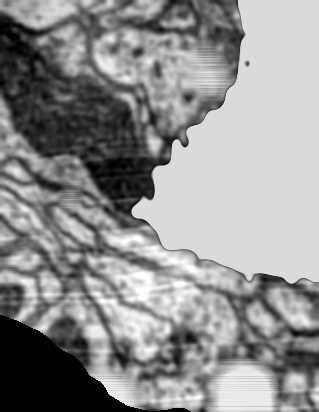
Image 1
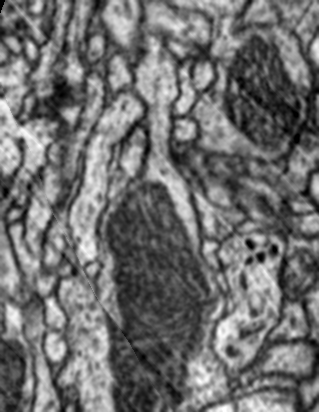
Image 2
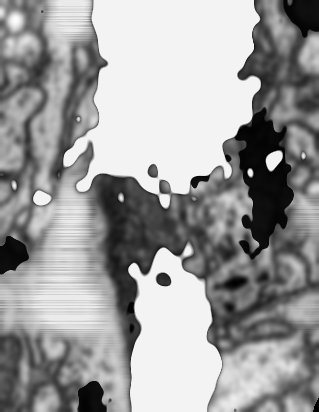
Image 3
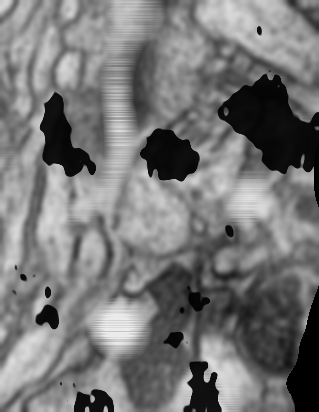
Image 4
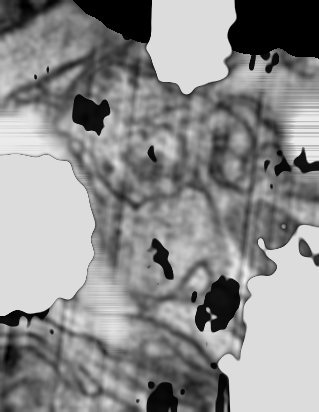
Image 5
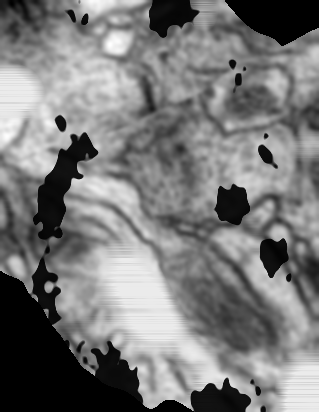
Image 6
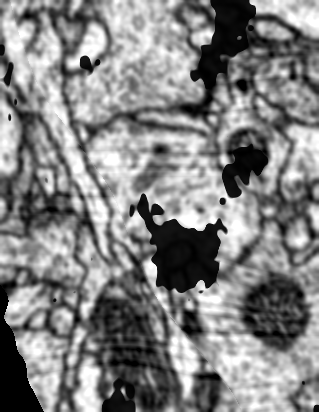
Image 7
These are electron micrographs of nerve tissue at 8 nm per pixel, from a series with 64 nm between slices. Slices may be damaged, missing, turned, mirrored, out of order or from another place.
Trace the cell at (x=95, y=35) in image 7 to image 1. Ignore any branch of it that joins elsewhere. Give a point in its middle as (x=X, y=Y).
(x=16, y=170)

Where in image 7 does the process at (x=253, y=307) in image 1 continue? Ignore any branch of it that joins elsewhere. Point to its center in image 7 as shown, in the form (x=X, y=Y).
(x=156, y=322)

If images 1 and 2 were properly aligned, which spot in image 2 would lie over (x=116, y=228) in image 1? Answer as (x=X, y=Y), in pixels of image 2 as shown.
(x=87, y=225)

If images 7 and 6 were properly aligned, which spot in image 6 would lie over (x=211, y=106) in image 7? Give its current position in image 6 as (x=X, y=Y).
(x=153, y=101)

